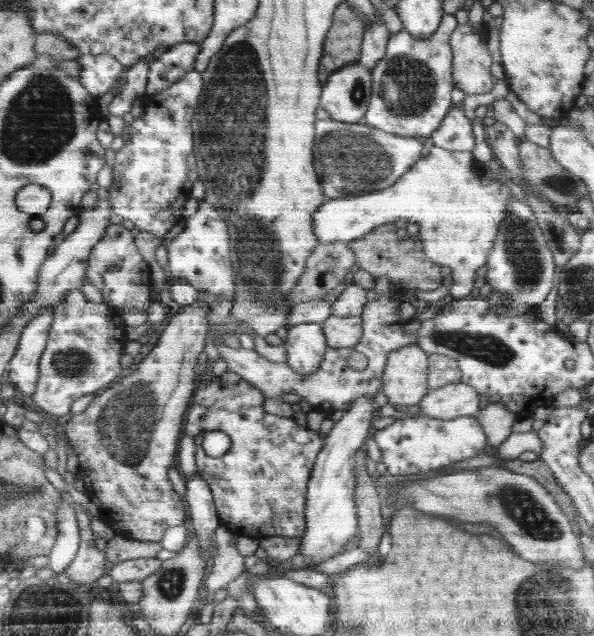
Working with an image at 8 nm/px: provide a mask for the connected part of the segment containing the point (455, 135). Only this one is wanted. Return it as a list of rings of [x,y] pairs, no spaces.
[[[455,105],[447,112],[441,127],[431,135],[437,147],[451,151],[472,151],[475,147],[471,120],[465,116],[463,107]]]

